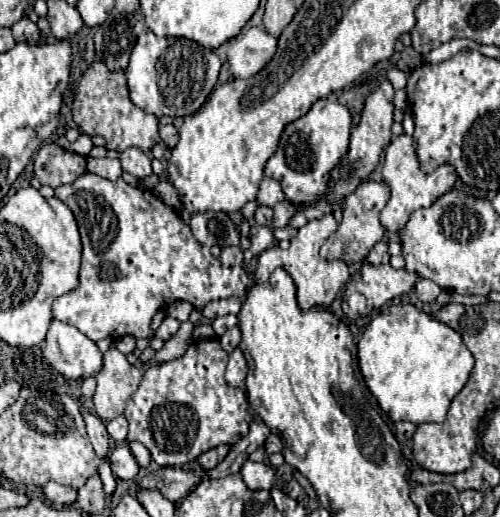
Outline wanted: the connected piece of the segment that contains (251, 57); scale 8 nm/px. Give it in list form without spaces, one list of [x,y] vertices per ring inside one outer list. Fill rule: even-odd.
[[[245,28],[229,40],[227,62],[233,78],[251,78],[263,70],[277,50],[277,38],[263,28]]]

